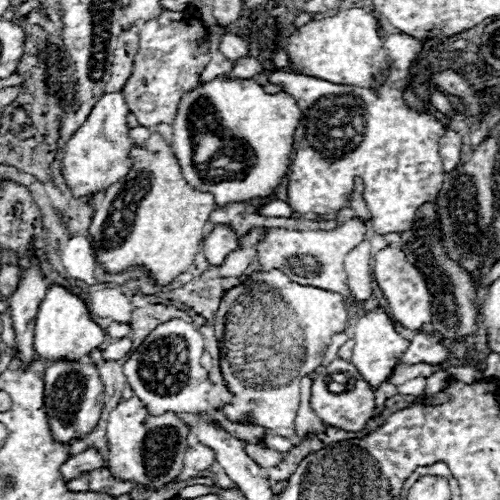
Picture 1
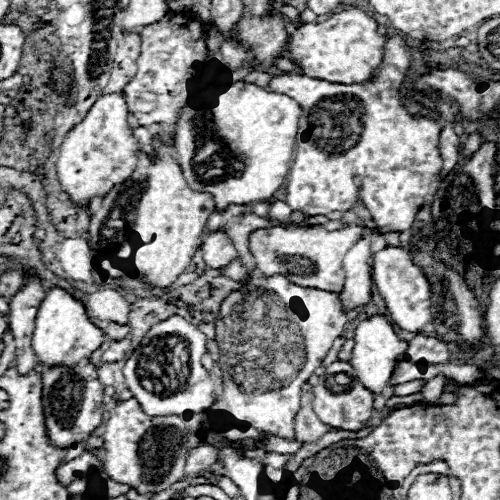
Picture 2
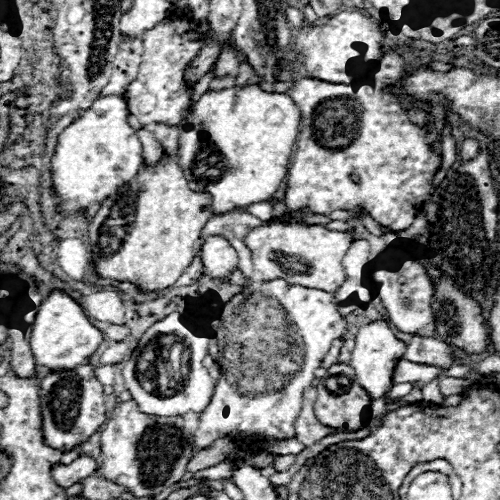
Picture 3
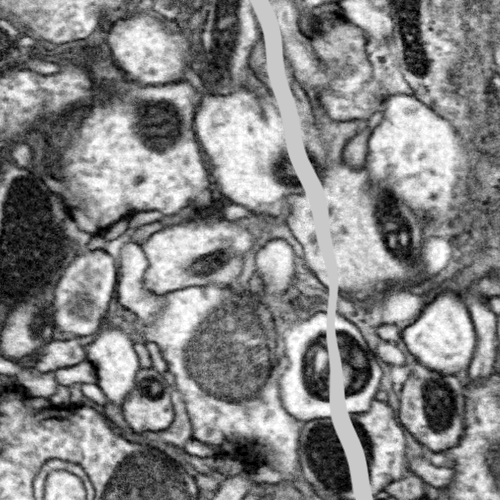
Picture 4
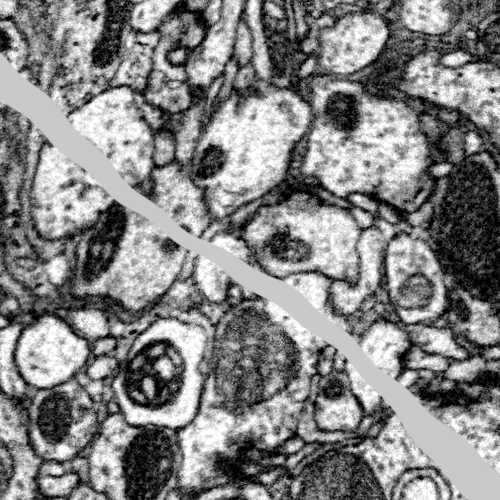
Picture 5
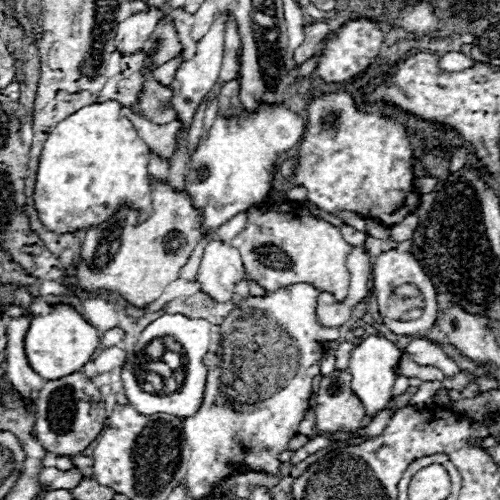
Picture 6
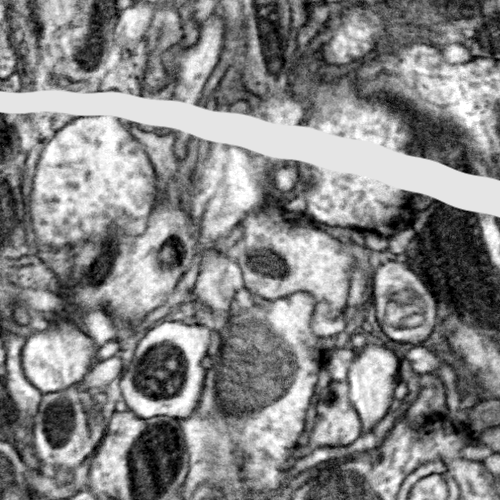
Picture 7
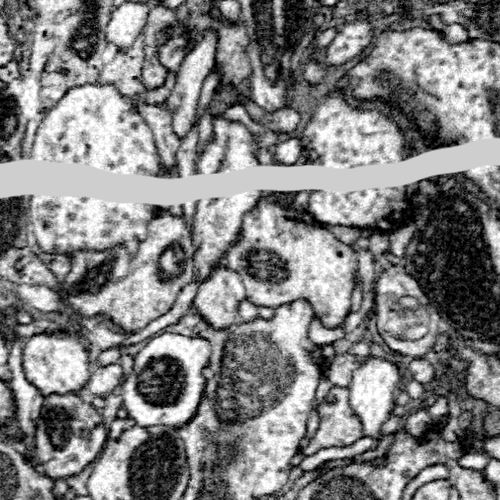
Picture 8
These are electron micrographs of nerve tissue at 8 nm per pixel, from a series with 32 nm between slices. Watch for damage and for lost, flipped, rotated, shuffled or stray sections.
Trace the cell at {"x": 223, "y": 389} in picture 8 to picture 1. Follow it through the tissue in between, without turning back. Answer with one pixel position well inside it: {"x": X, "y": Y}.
{"x": 272, "y": 333}

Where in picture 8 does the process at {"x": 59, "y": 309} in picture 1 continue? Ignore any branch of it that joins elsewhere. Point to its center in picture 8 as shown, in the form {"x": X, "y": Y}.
{"x": 56, "y": 365}

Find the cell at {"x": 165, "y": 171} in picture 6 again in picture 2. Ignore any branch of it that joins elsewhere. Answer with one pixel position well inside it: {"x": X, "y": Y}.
{"x": 145, "y": 138}

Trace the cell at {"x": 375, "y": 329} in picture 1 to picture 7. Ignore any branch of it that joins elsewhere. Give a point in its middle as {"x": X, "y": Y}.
{"x": 373, "y": 377}

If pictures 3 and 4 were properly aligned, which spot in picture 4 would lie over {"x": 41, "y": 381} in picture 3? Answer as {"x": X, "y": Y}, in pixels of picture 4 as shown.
{"x": 461, "y": 380}

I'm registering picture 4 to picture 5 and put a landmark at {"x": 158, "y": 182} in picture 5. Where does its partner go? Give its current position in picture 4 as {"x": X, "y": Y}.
{"x": 356, "y": 186}

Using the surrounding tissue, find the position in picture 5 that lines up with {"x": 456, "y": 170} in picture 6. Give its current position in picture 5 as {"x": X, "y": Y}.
{"x": 467, "y": 157}

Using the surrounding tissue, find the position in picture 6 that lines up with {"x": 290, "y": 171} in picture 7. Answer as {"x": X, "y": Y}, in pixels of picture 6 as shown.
{"x": 292, "y": 156}

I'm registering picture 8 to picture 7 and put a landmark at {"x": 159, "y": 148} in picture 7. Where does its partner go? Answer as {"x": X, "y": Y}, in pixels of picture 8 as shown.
{"x": 161, "y": 123}

